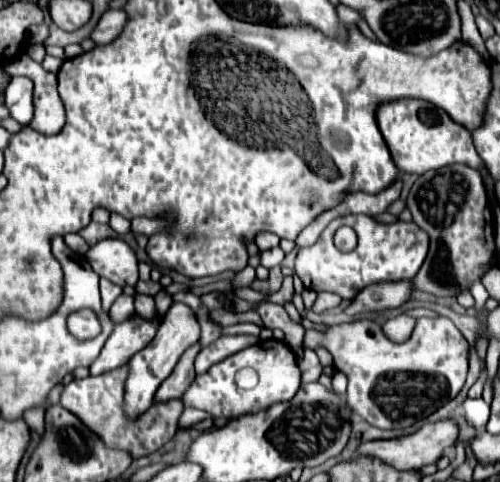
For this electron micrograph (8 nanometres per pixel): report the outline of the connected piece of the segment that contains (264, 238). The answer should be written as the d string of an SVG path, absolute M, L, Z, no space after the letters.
M261 232L257 238L255 238L255 244L259 246L261 252L265 250L271 250L275 246L279 246L279 238L275 234L269 234L269 232Z

